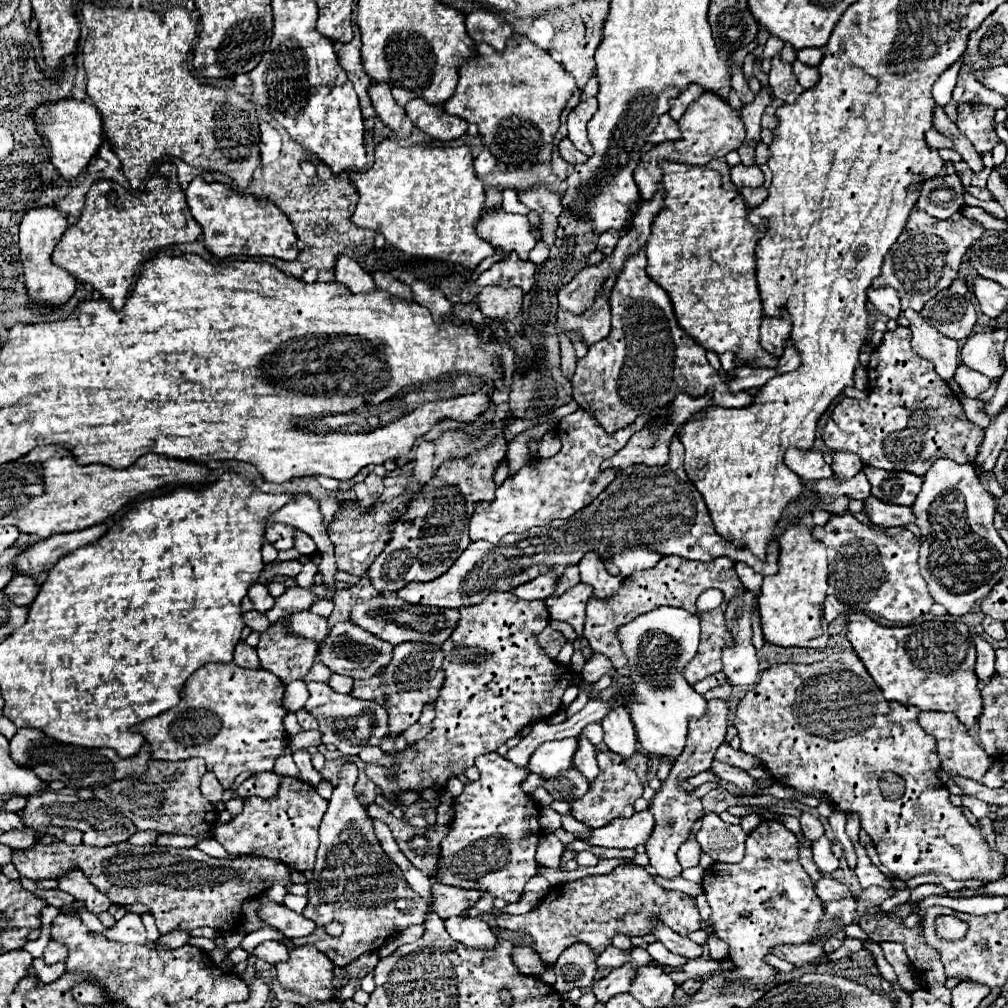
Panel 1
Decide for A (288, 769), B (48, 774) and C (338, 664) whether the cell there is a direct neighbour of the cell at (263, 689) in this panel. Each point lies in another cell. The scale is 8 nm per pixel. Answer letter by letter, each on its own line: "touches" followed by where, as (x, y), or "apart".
A: touches (277, 758)
B: touches (148, 748)
C: apart

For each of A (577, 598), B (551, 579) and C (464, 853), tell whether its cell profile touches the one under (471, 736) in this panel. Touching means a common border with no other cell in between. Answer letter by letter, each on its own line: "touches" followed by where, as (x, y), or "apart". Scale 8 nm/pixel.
A: touches (546, 609)
B: touches (525, 599)
C: touches (482, 754)

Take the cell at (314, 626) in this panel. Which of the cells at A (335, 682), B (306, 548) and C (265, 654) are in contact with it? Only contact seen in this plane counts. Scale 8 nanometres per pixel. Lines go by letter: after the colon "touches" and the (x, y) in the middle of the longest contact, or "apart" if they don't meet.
A: apart
B: apart
C: touches (300, 634)

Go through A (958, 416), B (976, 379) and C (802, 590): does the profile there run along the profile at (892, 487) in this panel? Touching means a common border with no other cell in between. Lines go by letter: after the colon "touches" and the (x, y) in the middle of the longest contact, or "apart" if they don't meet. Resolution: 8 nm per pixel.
A: touches (894, 470)
B: apart
C: apart

